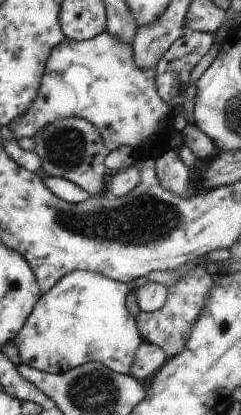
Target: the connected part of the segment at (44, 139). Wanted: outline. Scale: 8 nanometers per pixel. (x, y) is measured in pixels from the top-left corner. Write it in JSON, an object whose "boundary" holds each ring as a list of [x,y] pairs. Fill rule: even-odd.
{"boundary":[[[60,118],[32,138],[41,159],[42,174],[64,178],[85,189],[91,196],[107,196],[105,181],[109,171],[105,164],[108,149],[99,131],[84,118]]]}

